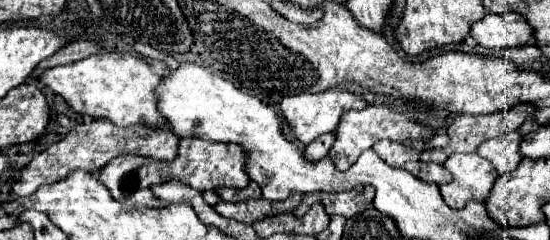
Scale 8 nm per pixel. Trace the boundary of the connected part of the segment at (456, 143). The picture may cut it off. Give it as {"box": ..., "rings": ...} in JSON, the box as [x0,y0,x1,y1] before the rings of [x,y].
{"box":[421,104,533,164],"rings":[[[523,104],[509,112],[499,112],[499,114],[491,114],[491,116],[461,114],[447,128],[447,134],[451,138],[449,146],[421,152],[421,162],[443,164],[455,152],[475,152],[481,142],[519,128],[531,114],[533,114],[531,104]]]}

